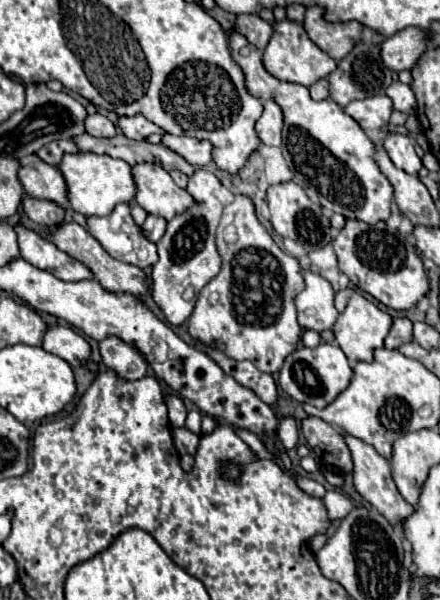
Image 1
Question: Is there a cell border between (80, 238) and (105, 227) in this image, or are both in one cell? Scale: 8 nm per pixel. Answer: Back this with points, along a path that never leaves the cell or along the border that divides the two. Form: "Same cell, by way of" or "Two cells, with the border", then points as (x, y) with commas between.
Two cells, with the border (87, 230), (91, 233), (91, 236), (94, 236), (99, 241), (99, 244), (103, 245), (103, 248), (113, 258), (147, 271)

